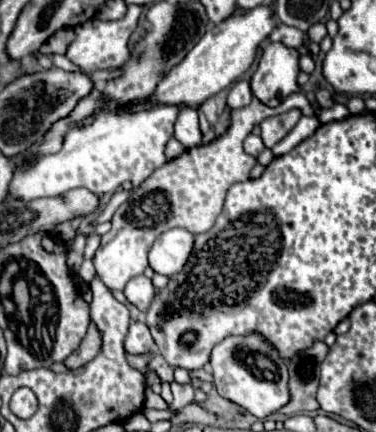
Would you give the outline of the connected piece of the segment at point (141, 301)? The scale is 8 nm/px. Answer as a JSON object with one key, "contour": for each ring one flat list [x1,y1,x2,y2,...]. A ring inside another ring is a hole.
{"contour":[[137,276,131,278,127,288,125,288,125,296,131,304,135,304,139,310,147,310,151,306,151,302,155,300,155,286,147,276]]}

